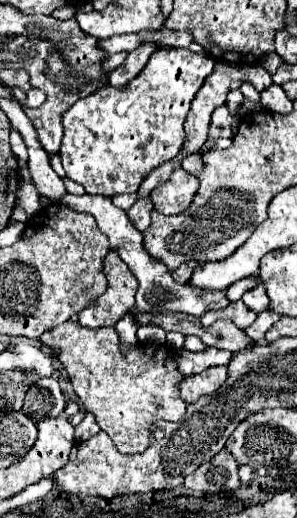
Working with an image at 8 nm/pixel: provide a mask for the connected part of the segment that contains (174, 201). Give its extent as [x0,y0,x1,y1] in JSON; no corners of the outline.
[150,169,198,215]

